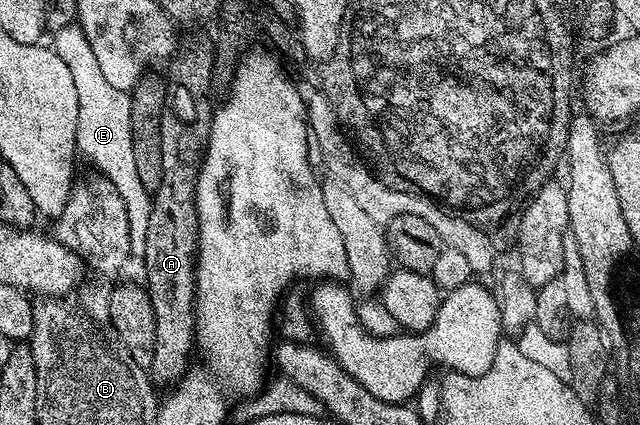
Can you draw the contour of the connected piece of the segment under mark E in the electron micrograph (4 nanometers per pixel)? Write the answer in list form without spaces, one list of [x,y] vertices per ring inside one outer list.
[[[79,23],[67,24],[51,39],[52,51],[62,58],[62,62],[66,62],[74,78],[74,87],[78,90],[77,153],[81,157],[85,156],[122,198],[128,211],[130,253],[142,254],[146,250],[146,222],[150,222],[152,196],[144,189],[142,182],[138,182],[138,170],[134,167],[134,146],[130,134],[131,95],[114,90],[114,86],[106,82],[98,66],[98,58],[94,58],[94,50],[90,50],[90,42],[86,42],[86,34],[80,29]]]

